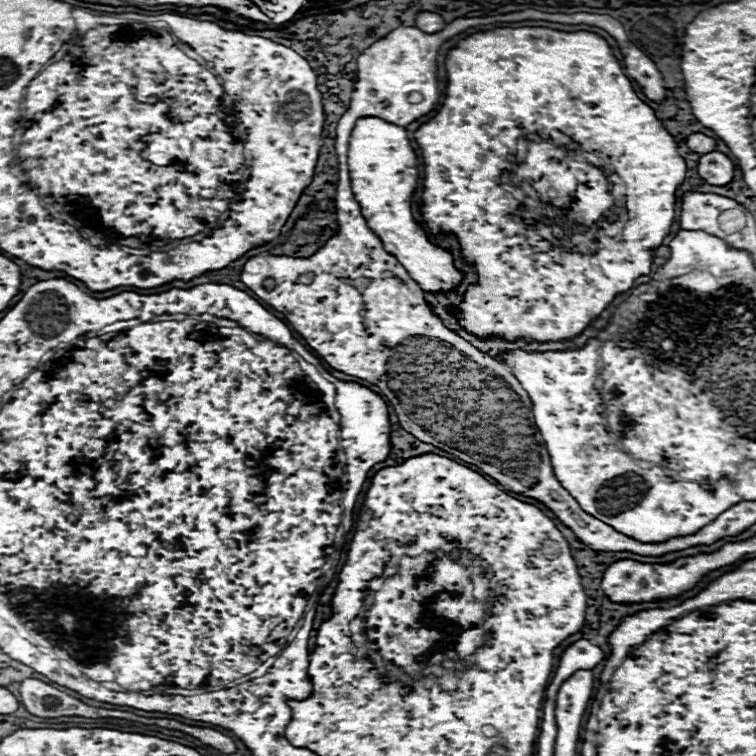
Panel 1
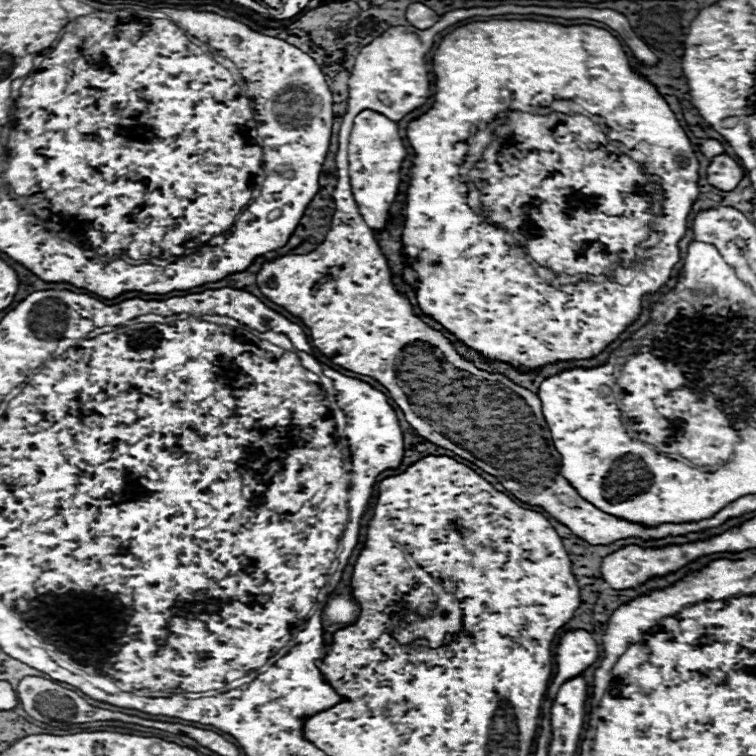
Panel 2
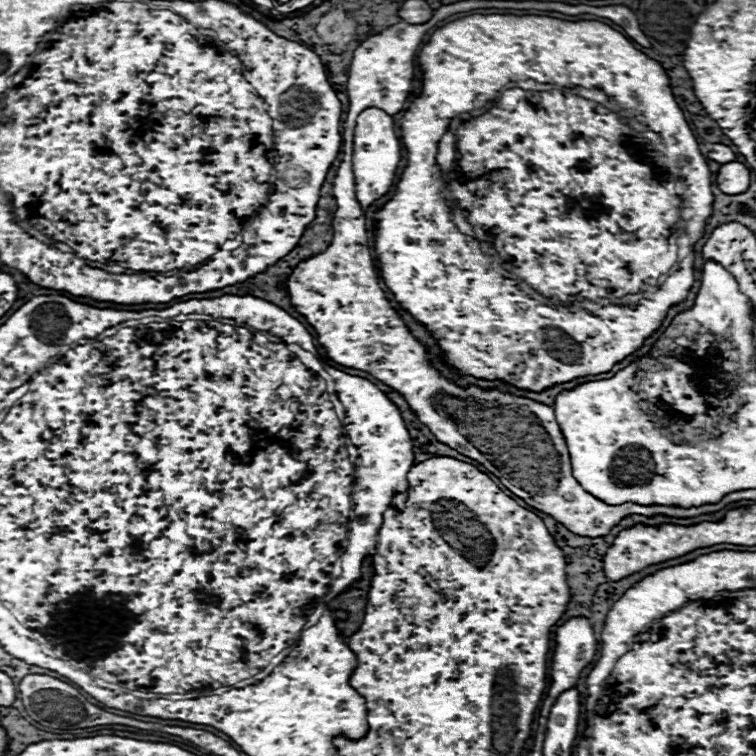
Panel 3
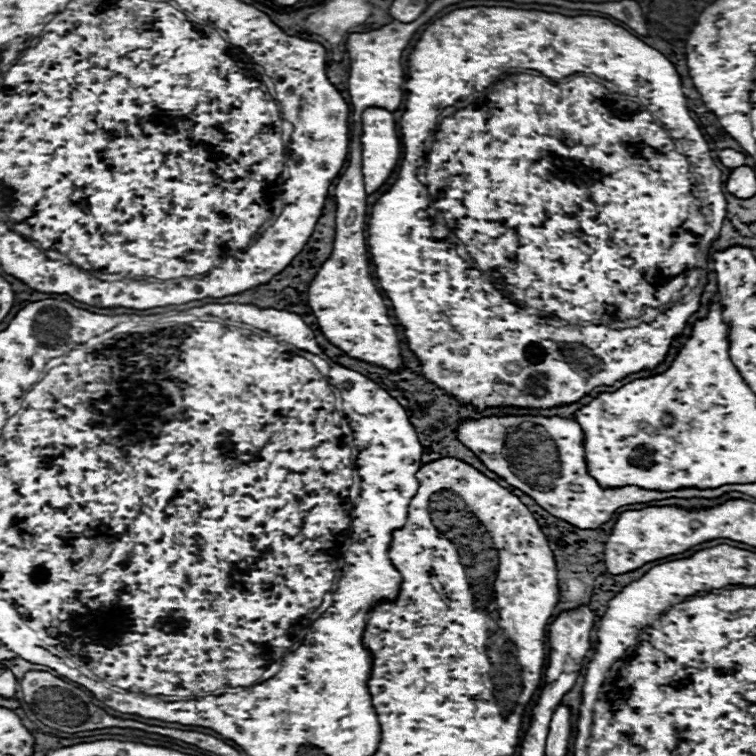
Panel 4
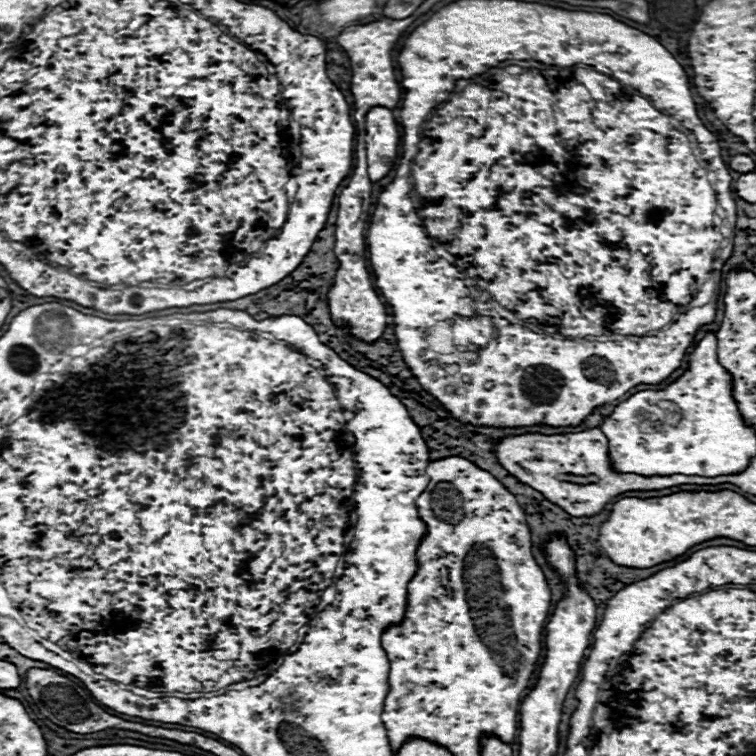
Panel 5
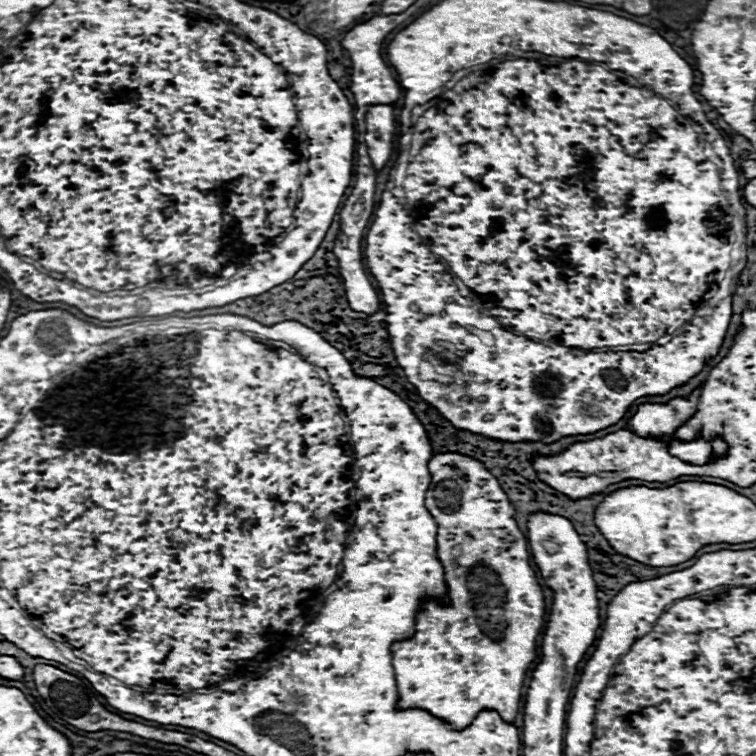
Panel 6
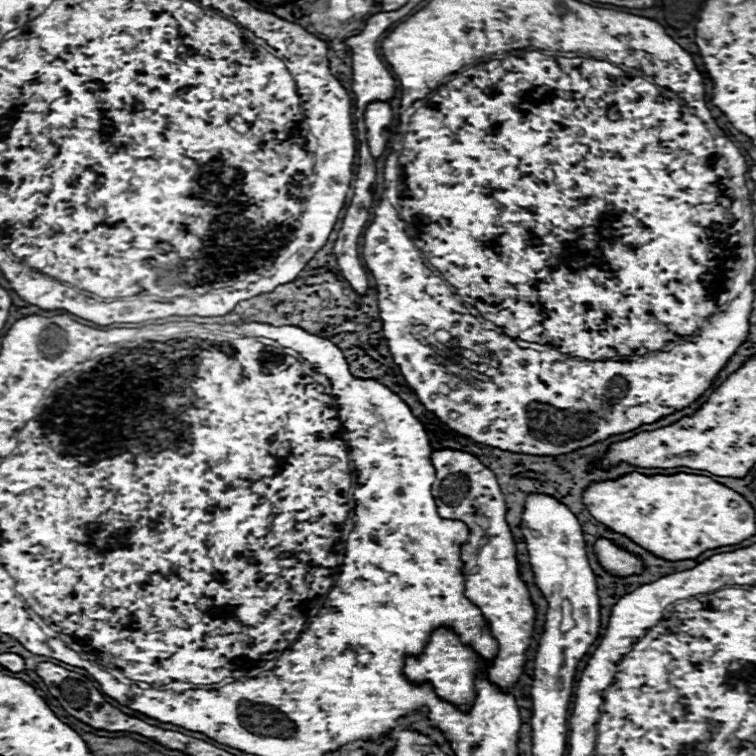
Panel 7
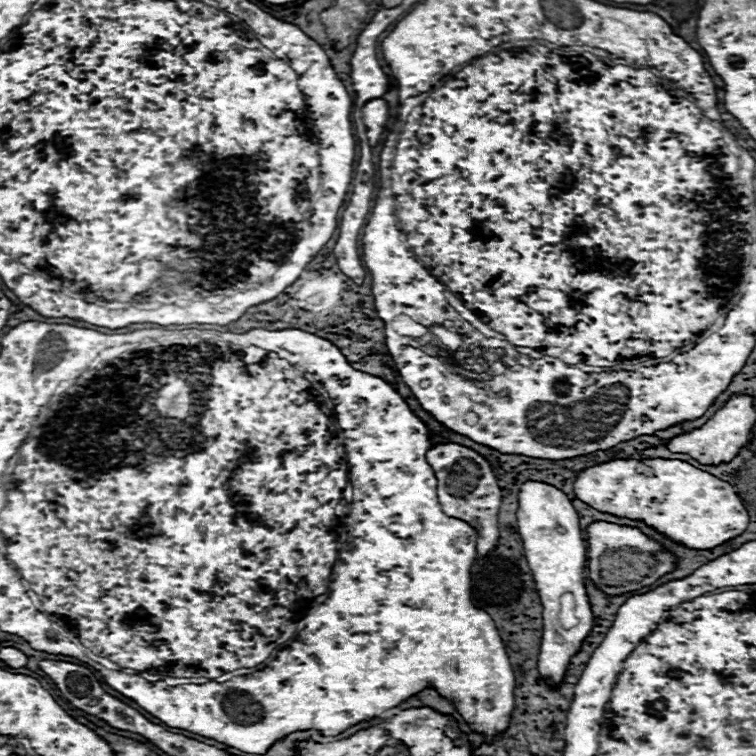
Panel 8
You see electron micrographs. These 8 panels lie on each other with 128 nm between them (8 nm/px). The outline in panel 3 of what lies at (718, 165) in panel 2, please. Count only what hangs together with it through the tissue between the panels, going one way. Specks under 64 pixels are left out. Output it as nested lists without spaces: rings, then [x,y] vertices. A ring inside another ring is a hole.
[[[736,160],[720,164],[716,184],[724,194],[742,194],[750,186],[750,170]]]

